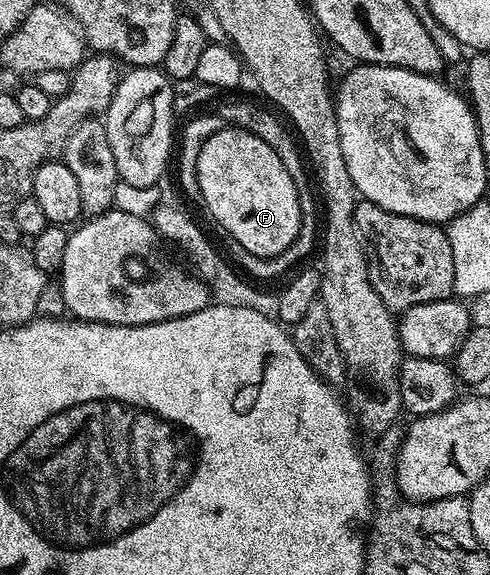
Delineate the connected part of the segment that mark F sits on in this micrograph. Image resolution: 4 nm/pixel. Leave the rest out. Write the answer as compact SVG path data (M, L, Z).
M226 127L210 135L210 139L206 139L198 151L196 178L200 188L199 200L204 200L209 215L216 220L215 224L224 228L227 236L237 240L252 255L276 256L286 251L299 235L299 195L294 181L290 179L290 171L282 167L282 159L278 159L278 155L274 155L274 151L270 151L270 147L262 143L258 135L235 127Z

